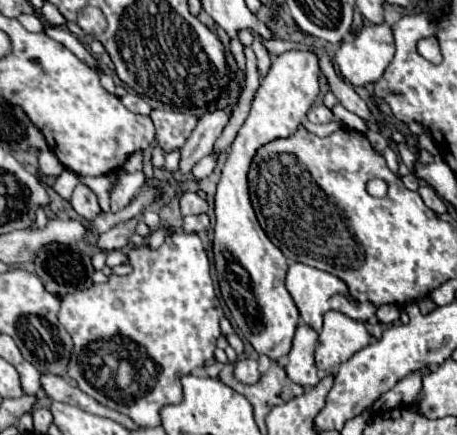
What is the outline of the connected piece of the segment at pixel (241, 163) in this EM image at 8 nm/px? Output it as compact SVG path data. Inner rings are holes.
M285 52L271 62L267 76L253 98L251 112L239 128L233 144L227 148L227 162L215 194L215 236L213 262L219 278L221 296L247 338L247 342L271 360L287 356L299 322L299 310L285 288L287 260L283 252L267 238L249 200L249 166L263 144L277 138L289 138L301 126L307 110L319 94L319 62L311 52Z

